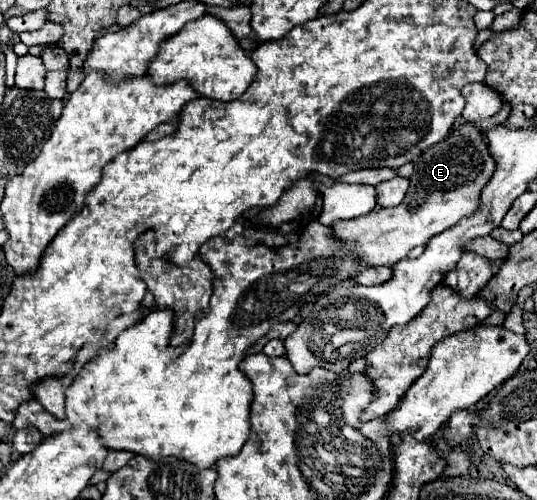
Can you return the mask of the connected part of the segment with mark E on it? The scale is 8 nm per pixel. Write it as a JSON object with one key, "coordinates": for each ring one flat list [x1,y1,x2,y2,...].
{"coordinates":[[459,124,443,142,437,142,431,146,431,150,425,150,419,156,401,206,335,222,333,232,355,250,359,260,371,266,393,266,415,246,425,246,433,236,449,230,461,218,477,214,481,206,481,192,491,180,493,172,495,160,489,154,483,132,475,124]]}

